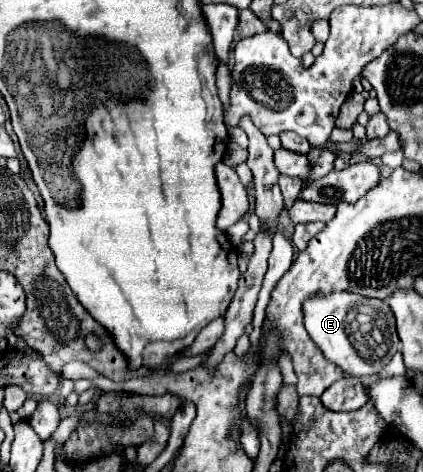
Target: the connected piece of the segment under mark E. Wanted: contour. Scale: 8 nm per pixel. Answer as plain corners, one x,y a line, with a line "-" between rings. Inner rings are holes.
336,294
328,298
310,298
304,302
304,326
322,350
324,358
350,376
374,376
400,348
396,322
384,300
364,298
356,294

